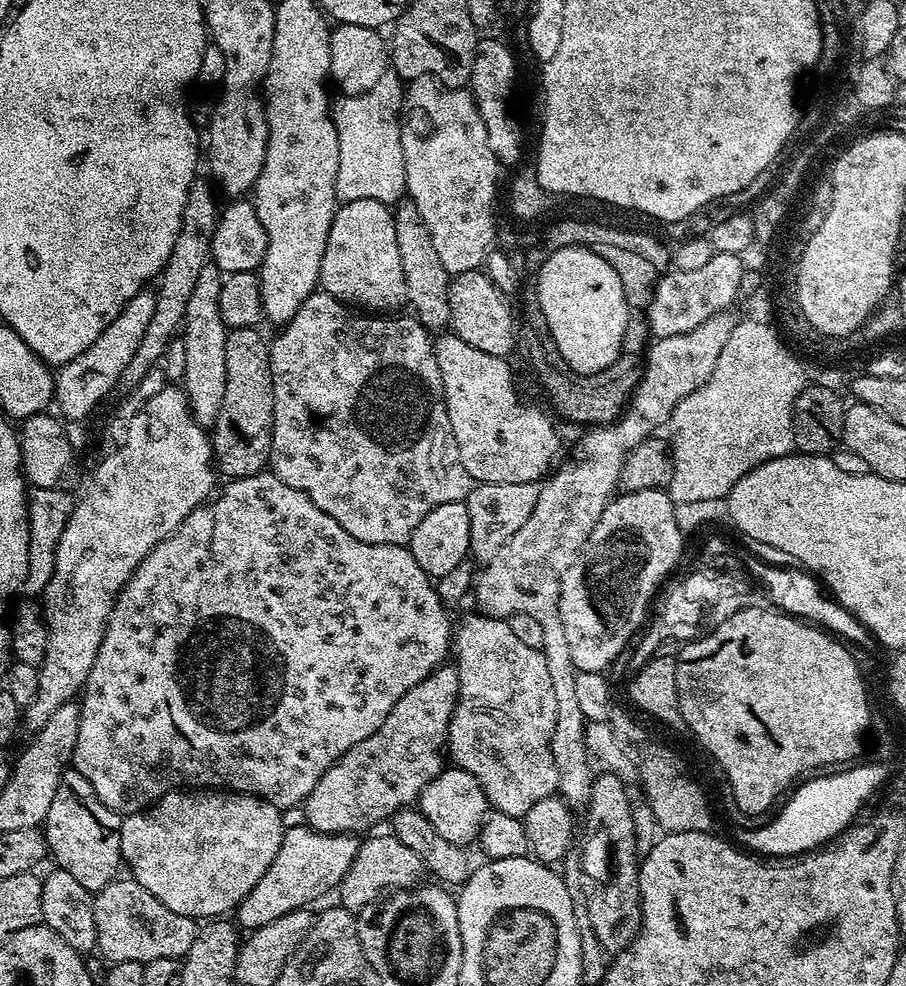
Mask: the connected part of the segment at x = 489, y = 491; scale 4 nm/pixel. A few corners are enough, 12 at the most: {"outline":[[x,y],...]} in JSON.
{"outline":[[476,484],[470,556],[481,565],[530,518],[541,485]]}

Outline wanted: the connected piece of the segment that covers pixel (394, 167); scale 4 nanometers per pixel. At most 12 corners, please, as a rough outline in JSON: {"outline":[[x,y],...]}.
{"outline":[[391,70],[341,95],[341,201],[387,206],[406,192],[400,113],[405,81]]}

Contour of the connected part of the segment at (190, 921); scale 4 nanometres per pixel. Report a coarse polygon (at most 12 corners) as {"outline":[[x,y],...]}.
{"outline":[[131,878],[95,893],[105,961],[180,960],[198,924]]}

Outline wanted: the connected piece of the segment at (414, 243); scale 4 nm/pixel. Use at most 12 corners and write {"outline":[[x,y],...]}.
{"outline":[[418,206],[394,208],[407,303],[429,330],[449,327],[450,273]]}

